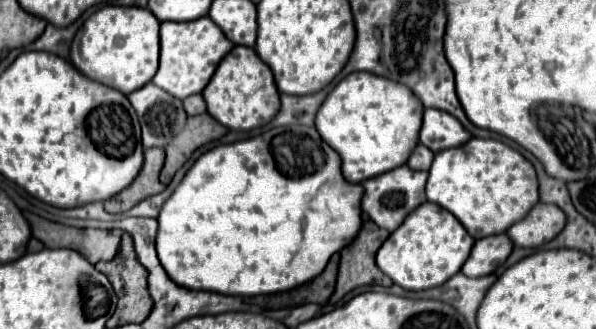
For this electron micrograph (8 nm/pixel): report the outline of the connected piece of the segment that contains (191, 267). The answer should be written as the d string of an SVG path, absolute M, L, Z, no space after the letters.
M283 126L283 128L271 128L255 138L247 138L241 142L233 144L223 144L215 146L209 152L201 154L195 164L187 170L185 178L181 184L175 188L171 198L163 204L161 214L157 216L159 230L157 230L157 254L161 260L161 266L165 268L167 276L189 290L211 290L219 294L233 294L233 296L259 296L259 294L275 294L275 292L285 292L293 290L315 276L323 272L327 266L329 258L345 248L359 232L361 228L361 196L363 196L363 186L361 184L349 184L343 174L341 174L341 158L339 154L329 148L317 130L313 126Z

